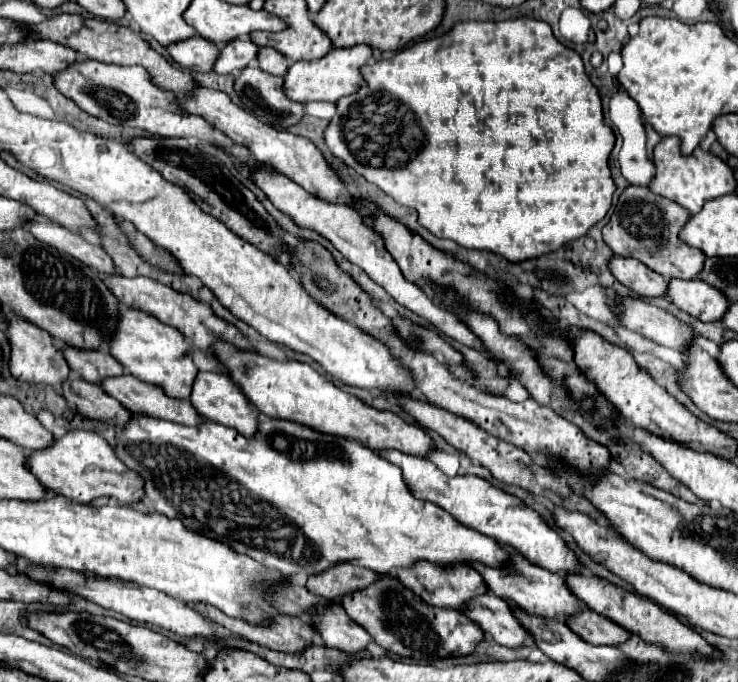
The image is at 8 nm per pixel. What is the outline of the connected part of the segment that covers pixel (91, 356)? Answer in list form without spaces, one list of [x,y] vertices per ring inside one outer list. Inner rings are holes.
[[[66,346],[64,356],[70,362],[70,368],[74,370],[74,376],[78,376],[86,382],[102,384],[102,380],[106,380],[106,378],[124,374],[122,364],[118,364],[118,360],[114,360],[114,356],[110,356],[108,350],[82,352],[82,350]]]

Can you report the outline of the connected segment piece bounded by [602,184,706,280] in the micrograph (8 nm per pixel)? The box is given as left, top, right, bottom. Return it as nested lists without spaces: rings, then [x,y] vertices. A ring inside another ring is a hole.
[[[630,184],[620,194],[610,222],[602,228],[602,236],[616,256],[634,256],[664,278],[694,280],[702,270],[702,262],[706,256],[696,248],[686,246],[678,238],[678,232],[688,218],[690,214],[676,202],[652,194],[646,186]]]

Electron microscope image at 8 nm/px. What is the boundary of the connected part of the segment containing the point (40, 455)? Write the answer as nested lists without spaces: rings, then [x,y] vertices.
[[[72,430],[64,438],[56,440],[50,448],[32,452],[28,456],[28,464],[32,474],[50,494],[62,494],[80,504],[108,496],[114,498],[120,506],[132,506],[146,494],[142,488],[142,478],[138,478],[136,472],[130,472],[130,468],[126,468],[126,464],[114,456],[112,446],[96,432]]]

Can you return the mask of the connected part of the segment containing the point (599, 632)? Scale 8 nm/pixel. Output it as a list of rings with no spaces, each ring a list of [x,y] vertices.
[[[588,610],[582,612],[570,620],[566,620],[566,624],[578,632],[578,636],[594,646],[616,646],[616,644],[624,644],[626,640],[630,640],[630,632],[624,630],[622,626],[614,624],[610,618],[606,616],[598,616],[596,612]]]

